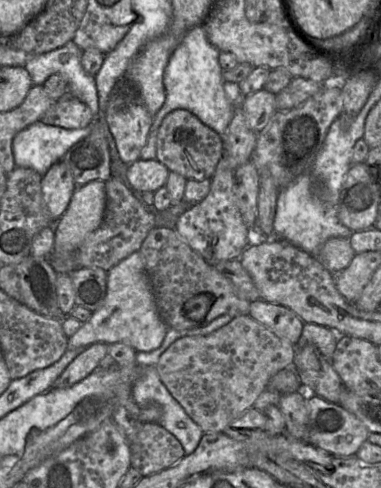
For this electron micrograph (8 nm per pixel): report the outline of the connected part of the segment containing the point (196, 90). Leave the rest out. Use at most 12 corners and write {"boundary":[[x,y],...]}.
{"boundary":[[203,25],[165,67],[165,101],[140,159],[156,159],[164,117],[186,109],[224,135],[235,105]]}

